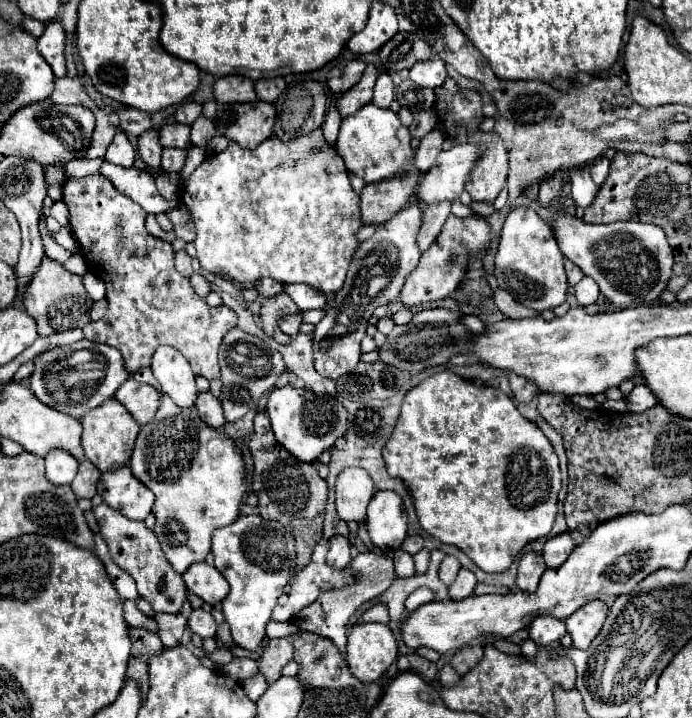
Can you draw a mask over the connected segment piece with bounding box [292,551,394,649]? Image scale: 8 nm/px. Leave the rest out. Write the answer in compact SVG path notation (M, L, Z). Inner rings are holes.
M358 553L348 569L352 571L354 583L344 585L342 589L330 589L326 593L322 593L314 603L310 603L306 609L302 609L296 617L294 617L294 625L300 631L310 631L322 637L330 637L340 649L346 647L346 637L348 637L348 621L350 615L366 601L376 599L380 593L384 593L388 589L388 585L394 581L394 563L392 563L392 555L376 555L376 553Z

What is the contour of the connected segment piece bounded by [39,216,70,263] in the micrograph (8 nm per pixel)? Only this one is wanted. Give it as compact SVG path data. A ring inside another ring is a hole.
M44 216L39 220L39 231L42 241L44 241L44 253L46 253L50 259L58 261L58 263L66 263L66 261L70 259L70 251L62 249L62 247L54 241L54 237L48 233Z

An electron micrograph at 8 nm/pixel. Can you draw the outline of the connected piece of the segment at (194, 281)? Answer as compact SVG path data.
M192 273L190 285L192 285L192 289L194 289L200 297L206 297L206 295L210 293L210 283L206 281L206 277L204 277L202 273Z

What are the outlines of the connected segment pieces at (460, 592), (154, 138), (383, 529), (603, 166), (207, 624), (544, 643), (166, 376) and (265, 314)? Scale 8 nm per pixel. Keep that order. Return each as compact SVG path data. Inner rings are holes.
M460 569L456 581L450 585L450 597L452 599L466 599L466 597L470 597L472 591L474 591L474 587L476 587L476 583L478 581L476 581L476 577L474 577L472 571Z
M148 129L144 135L140 135L136 149L138 149L138 155L142 157L144 163L148 163L154 169L160 169L162 145L158 141L158 129Z
M376 491L366 513L366 529L370 541L382 551L400 549L406 537L406 509L394 491Z
M598 157L592 165L590 165L590 173L596 185L602 185L604 179L608 177L608 169L610 169L610 159L606 157Z
M192 609L190 617L188 617L188 629L194 635L200 635L202 639L216 637L216 623L214 623L212 615L204 609Z
M536 617L530 623L528 633L530 633L530 639L538 647L550 647L552 643L556 643L558 639L564 637L566 625L564 625L564 621L558 621L554 617Z
M160 345L154 351L152 365L150 365L154 377L158 379L162 391L180 407L192 407L198 395L194 373L188 365L188 361L178 353L178 349L172 349L168 345Z
M278 293L278 295L272 295L268 299L264 299L264 303L260 305L260 311L258 311L258 317L262 321L262 327L264 331L274 337L276 341L282 341L282 333L278 329L278 321L282 319L282 315L288 315L288 313L300 313L298 307L294 305L294 301L286 295L286 293Z

